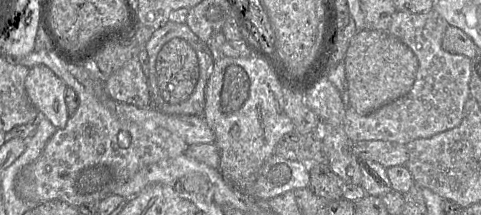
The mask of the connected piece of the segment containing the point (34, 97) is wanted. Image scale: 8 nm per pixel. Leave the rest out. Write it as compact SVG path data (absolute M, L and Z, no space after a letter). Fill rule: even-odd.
M38 64L29 68L25 91L30 102L57 129L64 129L69 119L66 89L65 82L47 66Z

